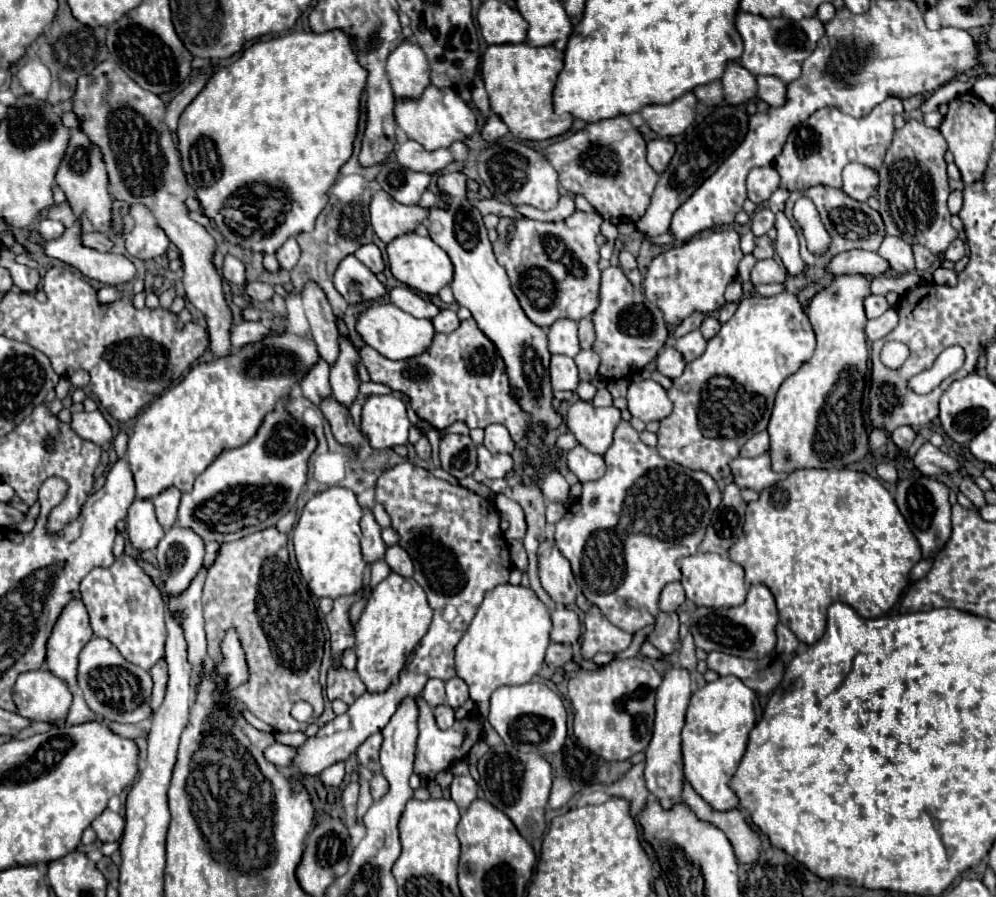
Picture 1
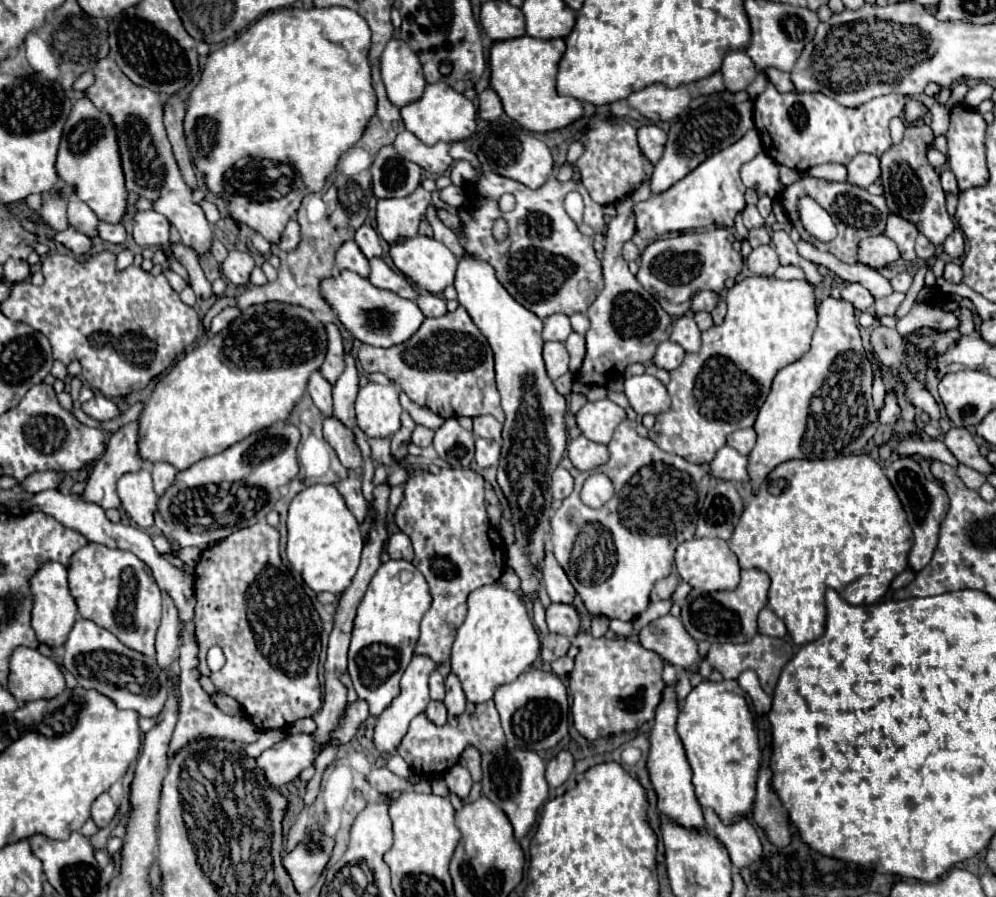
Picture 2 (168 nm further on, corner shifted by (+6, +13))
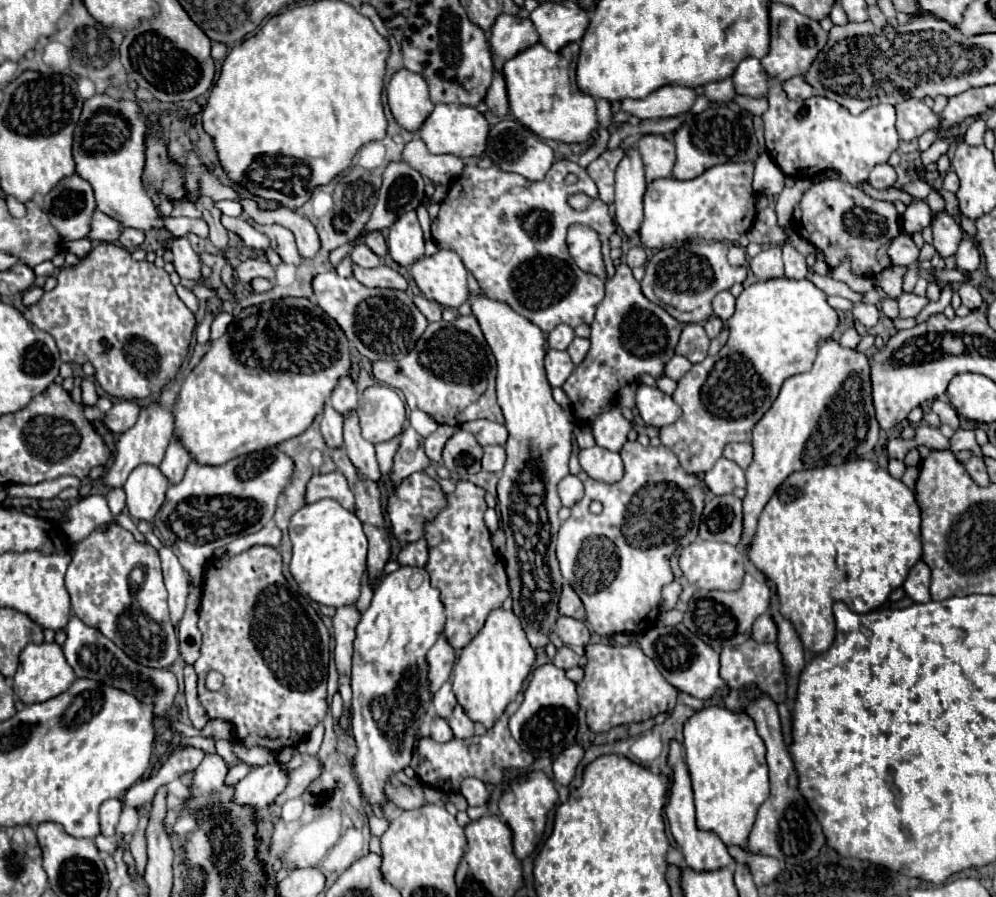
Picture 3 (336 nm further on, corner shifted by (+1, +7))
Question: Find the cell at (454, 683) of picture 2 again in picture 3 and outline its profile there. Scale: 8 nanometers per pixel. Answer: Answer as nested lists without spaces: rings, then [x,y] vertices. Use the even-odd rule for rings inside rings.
[[[456,705],[456,709],[452,711],[452,717],[448,719],[448,723],[450,723],[452,731],[454,731],[454,737],[458,737],[458,739],[466,739],[466,737],[474,735],[474,723],[464,713],[464,709],[460,705]]]

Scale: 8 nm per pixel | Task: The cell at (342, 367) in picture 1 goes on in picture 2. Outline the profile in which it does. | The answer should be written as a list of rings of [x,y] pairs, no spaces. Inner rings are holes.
[[[345,355],[345,371],[333,387],[333,415],[349,429],[357,425],[355,421],[355,397],[359,391],[359,373],[351,355]]]

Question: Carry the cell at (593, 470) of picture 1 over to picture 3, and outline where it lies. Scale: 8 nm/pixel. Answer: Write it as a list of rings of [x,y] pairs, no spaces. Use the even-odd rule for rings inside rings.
[[[594,445],[590,449],[582,449],[578,457],[580,457],[582,469],[596,481],[614,483],[624,475],[620,455],[612,453],[608,449],[602,449],[598,445]]]

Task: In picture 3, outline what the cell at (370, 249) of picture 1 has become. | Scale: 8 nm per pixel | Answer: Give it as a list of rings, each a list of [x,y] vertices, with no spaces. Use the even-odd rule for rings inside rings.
[[[372,231],[372,233],[368,233],[364,243],[366,243],[378,257],[386,257],[388,247],[386,247],[386,241],[384,241],[384,237],[382,237],[380,231]]]

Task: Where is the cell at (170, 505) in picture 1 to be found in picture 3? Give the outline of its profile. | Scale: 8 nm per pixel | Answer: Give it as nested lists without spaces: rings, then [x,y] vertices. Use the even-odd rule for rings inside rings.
[[[172,439],[172,443],[166,449],[164,461],[160,463],[160,471],[164,473],[164,477],[168,477],[170,485],[176,485],[182,481],[184,471],[190,461],[192,461],[192,457],[188,455],[188,451],[176,439]]]

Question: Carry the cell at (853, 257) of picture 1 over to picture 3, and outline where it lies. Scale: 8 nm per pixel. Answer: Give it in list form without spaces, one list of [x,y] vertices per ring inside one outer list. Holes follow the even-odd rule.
[[[898,235],[888,247],[888,257],[890,257],[892,265],[908,267],[918,259],[918,253],[920,251],[916,249],[914,241],[910,237],[906,237],[906,235]]]

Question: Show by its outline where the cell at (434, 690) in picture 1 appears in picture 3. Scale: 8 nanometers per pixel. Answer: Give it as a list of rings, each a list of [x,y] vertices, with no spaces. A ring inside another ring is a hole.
[[[446,681],[446,683],[440,687],[440,691],[434,695],[434,701],[432,701],[432,703],[434,703],[434,709],[436,709],[436,713],[438,713],[440,717],[444,717],[444,719],[450,717],[454,705],[456,705],[456,697],[454,697],[452,683],[450,683],[450,681]]]

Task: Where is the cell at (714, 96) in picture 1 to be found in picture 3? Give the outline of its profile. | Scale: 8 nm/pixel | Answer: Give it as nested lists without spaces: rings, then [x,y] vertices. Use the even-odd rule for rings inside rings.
[[[722,79],[722,81],[716,81],[716,83],[708,83],[704,87],[704,95],[714,101],[714,103],[730,103],[734,99],[734,85],[732,85],[732,79]]]

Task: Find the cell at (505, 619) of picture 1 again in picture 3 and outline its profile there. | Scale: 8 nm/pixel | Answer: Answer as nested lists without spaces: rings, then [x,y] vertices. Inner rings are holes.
[[[502,607],[492,609],[490,615],[486,617],[484,627],[462,649],[454,665],[452,683],[456,699],[472,721],[480,721],[488,729],[502,715],[506,705],[516,699],[518,691],[524,685],[524,679],[534,669],[532,667],[534,663],[536,663],[536,651],[532,649],[532,645],[528,645],[526,633],[516,613],[506,611]]]

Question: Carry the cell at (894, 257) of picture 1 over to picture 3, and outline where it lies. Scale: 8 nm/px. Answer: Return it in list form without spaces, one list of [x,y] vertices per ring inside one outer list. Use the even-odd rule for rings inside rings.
[[[912,201],[900,217],[900,231],[908,237],[912,237],[914,233],[922,233],[922,229],[930,225],[930,217],[932,213],[926,201]]]

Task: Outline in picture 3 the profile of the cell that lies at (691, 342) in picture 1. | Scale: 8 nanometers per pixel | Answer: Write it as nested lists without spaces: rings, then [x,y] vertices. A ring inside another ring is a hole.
[[[690,323],[684,325],[680,341],[676,345],[676,353],[684,355],[690,363],[700,363],[708,355],[708,345],[710,339],[704,333],[704,327],[700,323]]]

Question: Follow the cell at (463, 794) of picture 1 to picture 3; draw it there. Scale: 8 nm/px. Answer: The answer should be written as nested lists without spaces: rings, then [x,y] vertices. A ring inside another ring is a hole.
[[[476,777],[464,779],[462,785],[460,785],[460,793],[466,797],[468,805],[472,805],[472,807],[482,805],[482,803],[486,803],[490,799],[490,793],[486,791],[484,783],[480,779],[476,779]]]

